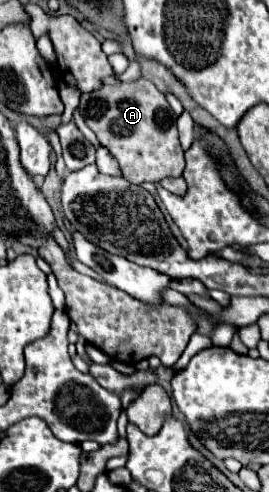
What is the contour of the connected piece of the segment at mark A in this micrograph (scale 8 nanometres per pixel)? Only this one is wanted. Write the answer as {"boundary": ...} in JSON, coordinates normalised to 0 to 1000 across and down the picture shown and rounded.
{"boundary":[[[517,159],[442,175],[375,175],[331,191],[301,191],[286,224],[316,240],[316,252],[361,272],[375,297],[442,329],[457,358],[487,374],[584,370],[680,354],[688,321],[658,276],[658,232],[569,167]]]}

